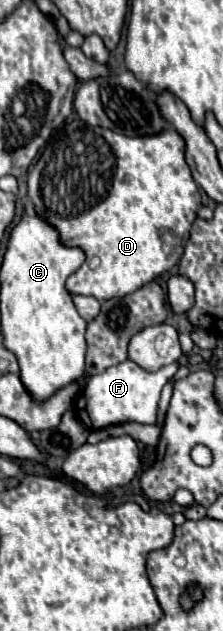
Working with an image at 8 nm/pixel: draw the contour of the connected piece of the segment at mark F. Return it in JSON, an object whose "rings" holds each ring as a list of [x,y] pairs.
{"rings":[[[126,360],[122,364],[110,366],[104,372],[90,378],[84,392],[78,397],[78,419],[92,428],[100,430],[112,424],[124,422],[140,422],[140,424],[154,424],[158,412],[158,400],[162,386],[176,374],[180,364],[170,364],[160,368],[158,372],[146,372],[136,362]]]}

